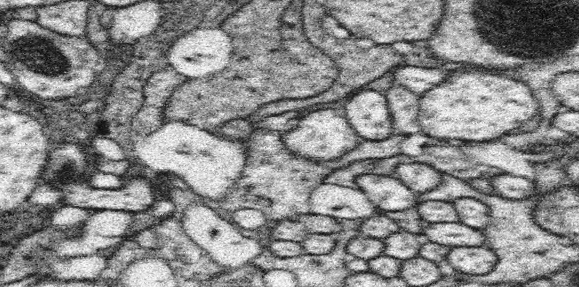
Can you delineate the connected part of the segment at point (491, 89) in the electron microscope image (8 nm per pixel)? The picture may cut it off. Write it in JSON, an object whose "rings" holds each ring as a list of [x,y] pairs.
{"rings":[[[468,65],[466,69],[451,71],[442,83],[425,91],[420,97],[417,122],[421,131],[434,139],[464,139],[488,141],[502,137],[510,129],[520,127],[524,121],[539,114],[539,105],[526,83],[496,75],[492,71],[478,71]]]}

